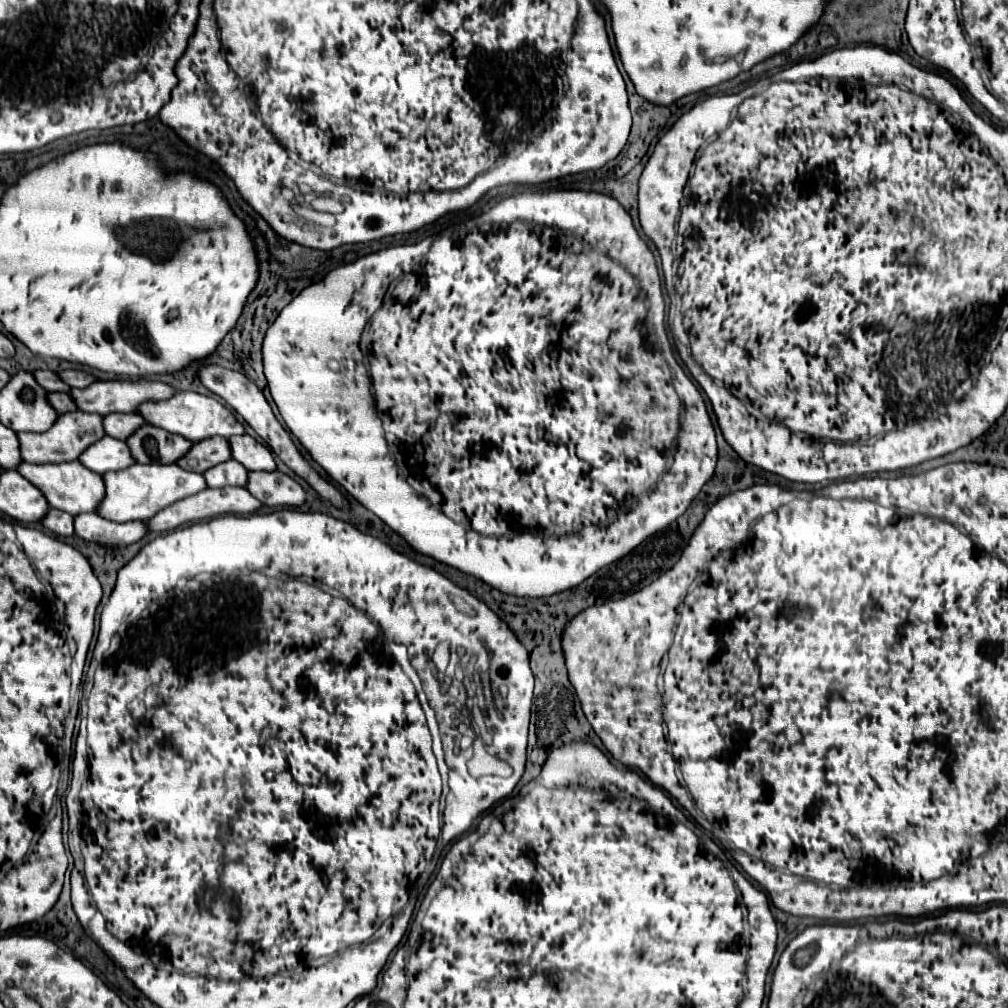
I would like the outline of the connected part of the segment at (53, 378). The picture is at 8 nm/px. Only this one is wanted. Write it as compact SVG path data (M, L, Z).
M34 370L32 372L36 382L46 390L46 392L70 392L70 386L66 386L58 374L50 372L50 370Z

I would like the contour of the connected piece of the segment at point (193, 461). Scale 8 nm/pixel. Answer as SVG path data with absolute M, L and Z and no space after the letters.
M206 438L202 442L192 444L186 456L180 458L178 466L192 472L204 472L220 462L230 460L230 446L226 438Z

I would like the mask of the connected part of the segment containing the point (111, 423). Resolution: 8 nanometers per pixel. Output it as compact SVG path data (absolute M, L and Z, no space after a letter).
M106 414L104 416L106 434L118 440L126 440L142 424L144 424L144 418L138 414Z

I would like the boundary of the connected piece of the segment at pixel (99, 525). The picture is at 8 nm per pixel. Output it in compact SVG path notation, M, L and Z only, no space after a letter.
M78 514L74 516L76 536L98 542L102 546L128 546L138 542L146 534L144 522L110 522L98 514Z

